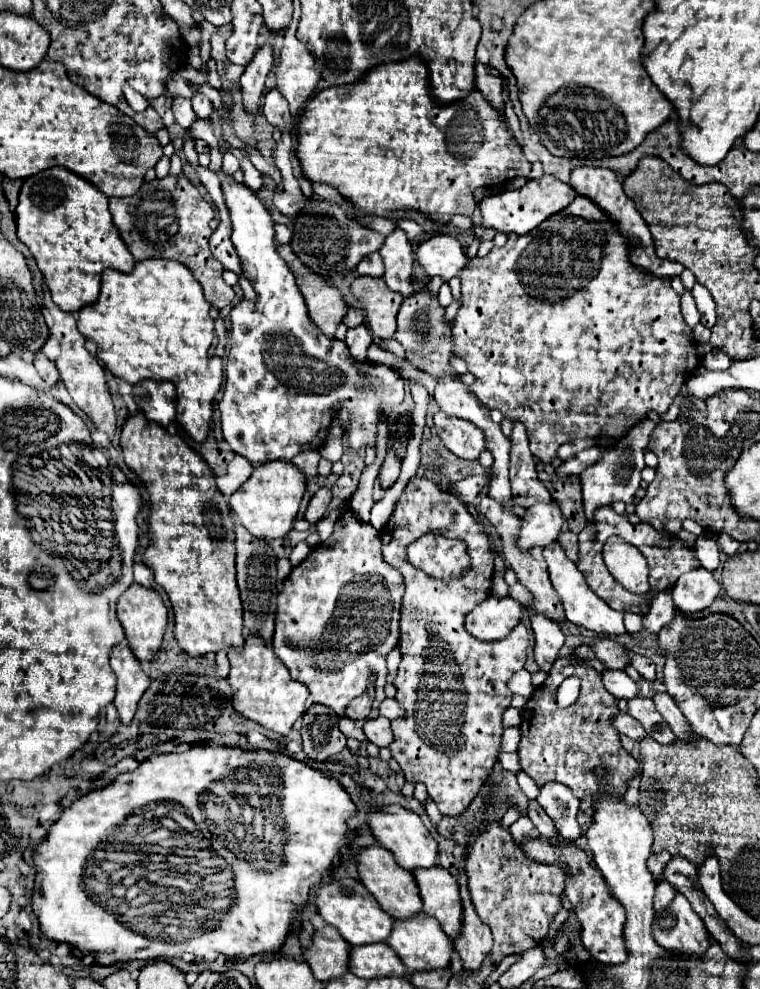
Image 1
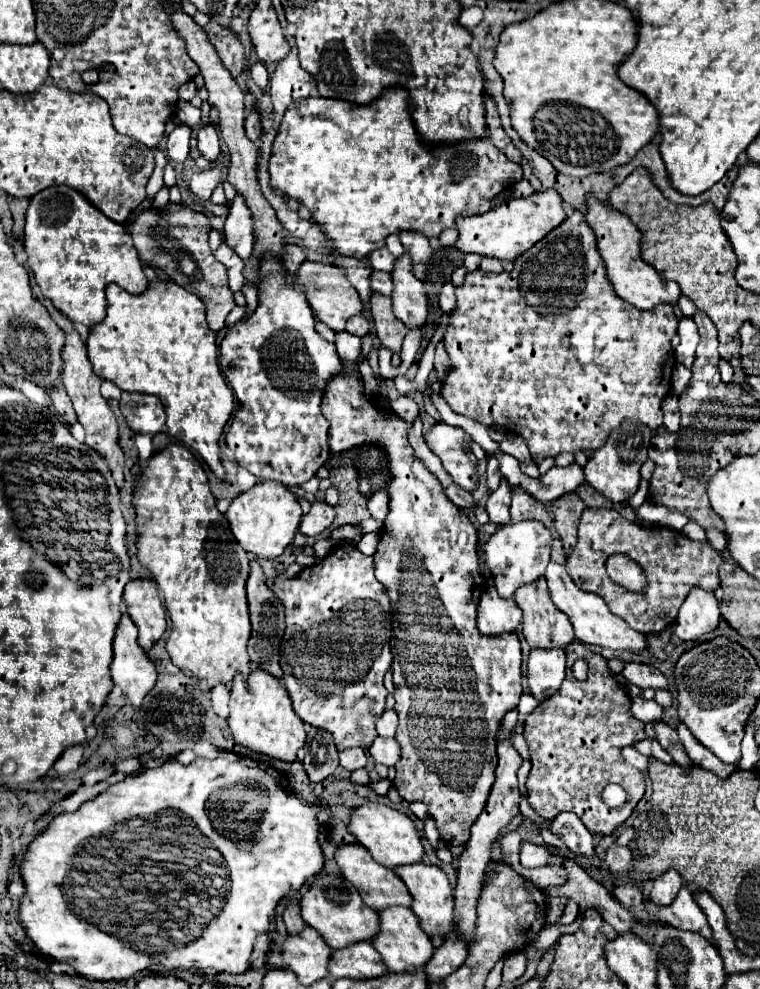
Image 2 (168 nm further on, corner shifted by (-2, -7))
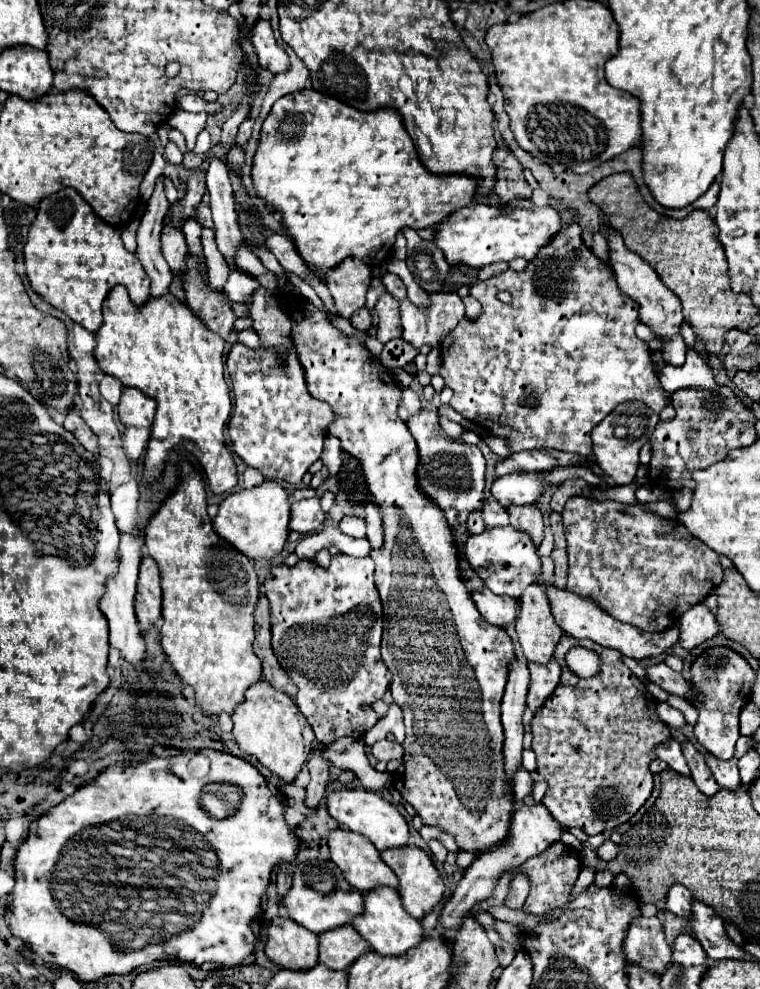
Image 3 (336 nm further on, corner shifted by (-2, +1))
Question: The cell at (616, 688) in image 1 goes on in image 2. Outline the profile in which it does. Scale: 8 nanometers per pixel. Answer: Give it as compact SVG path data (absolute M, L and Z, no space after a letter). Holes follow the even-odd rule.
M642 697L632 699L632 715L642 723L656 723L662 721L664 709L656 701L646 701Z

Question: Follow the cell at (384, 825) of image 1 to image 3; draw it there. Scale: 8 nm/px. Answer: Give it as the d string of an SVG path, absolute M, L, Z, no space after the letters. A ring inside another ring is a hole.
M342 789L342 791L334 791L328 797L328 813L344 829L350 829L350 831L360 833L366 839L370 839L378 851L386 851L386 849L392 849L392 847L408 845L410 831L408 831L406 819L400 815L400 811L392 803L382 799L374 791L368 791L368 789Z

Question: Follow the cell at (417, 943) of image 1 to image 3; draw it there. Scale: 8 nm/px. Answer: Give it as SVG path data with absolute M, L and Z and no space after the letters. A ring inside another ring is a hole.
M388 887L372 889L372 893L366 893L364 895L364 901L366 901L366 909L364 909L364 913L360 917L356 917L356 921L352 921L352 925L372 945L372 949L378 955L400 957L408 949L420 945L420 941L424 939L422 923L416 921L412 915L408 915L404 911L402 899L396 893L396 889L388 889Z

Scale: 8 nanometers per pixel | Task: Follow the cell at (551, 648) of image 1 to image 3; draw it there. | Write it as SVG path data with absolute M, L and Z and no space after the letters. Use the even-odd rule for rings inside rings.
M552 659L546 665L540 663L528 663L530 669L530 689L528 689L528 707L534 711L540 705L544 705L544 701L550 697L552 689L556 689L560 675L562 675L562 667L558 665L556 659Z

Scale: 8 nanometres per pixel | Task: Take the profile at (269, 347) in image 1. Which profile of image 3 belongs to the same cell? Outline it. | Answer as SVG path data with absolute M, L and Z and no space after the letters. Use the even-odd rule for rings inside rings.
M294 341L286 353L276 347L250 349L242 343L234 343L226 367L234 393L234 411L228 423L234 451L266 479L294 485L302 483L308 467L320 459L326 429L334 420L334 413L328 403L316 401L308 393L304 367L298 359Z

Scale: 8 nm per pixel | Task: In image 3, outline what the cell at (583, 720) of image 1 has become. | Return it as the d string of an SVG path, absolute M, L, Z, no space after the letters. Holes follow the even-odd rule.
M562 635L554 649L556 661L564 665L562 677L554 693L534 713L532 749L538 763L536 773L548 781L548 791L542 797L542 805L562 827L580 827L588 835L598 835L604 831L614 831L618 825L626 823L650 797L654 781L648 765L652 759L656 759L656 755L652 753L652 745L656 745L658 741L668 741L670 731L668 725L664 725L652 709L652 705L656 705L656 699L648 693L646 685L622 663L620 653L608 647L596 647L594 651L598 651L602 657L600 673L596 677L582 679L568 669L564 659L574 645L590 647L590 643L582 643L572 635Z

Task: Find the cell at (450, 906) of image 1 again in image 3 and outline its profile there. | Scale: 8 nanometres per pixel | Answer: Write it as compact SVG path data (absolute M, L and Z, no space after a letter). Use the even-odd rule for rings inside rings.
M406 845L404 849L388 849L380 853L384 863L398 875L398 893L402 897L402 905L404 909L416 917L416 919L424 919L428 913L432 913L442 897L444 897L444 881L438 873L438 869L434 867L434 861L416 845Z

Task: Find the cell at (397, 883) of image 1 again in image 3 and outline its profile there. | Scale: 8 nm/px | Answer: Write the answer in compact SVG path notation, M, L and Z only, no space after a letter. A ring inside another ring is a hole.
M346 829L330 831L330 835L328 835L328 847L330 847L330 855L332 855L330 859L342 869L346 881L350 885L354 885L356 889L360 889L360 893L368 893L368 891L376 889L376 887L382 887L382 885L392 887L392 889L398 887L398 877L382 861L380 851L364 835L358 835L358 833L346 831Z

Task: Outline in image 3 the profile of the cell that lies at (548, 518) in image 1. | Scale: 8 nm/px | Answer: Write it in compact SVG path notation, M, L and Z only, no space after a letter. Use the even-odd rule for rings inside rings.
M512 525L506 527L492 527L492 529L484 529L480 535L472 535L466 541L466 549L464 549L466 559L470 561L470 565L474 567L474 571L484 579L486 587L490 591L494 591L496 595L510 595L510 597L518 597L520 593L534 583L536 579L540 579L540 557L538 557L538 549L532 541L532 537L526 531L518 531Z

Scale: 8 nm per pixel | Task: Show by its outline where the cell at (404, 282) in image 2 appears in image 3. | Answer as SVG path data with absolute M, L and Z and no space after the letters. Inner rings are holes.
M457 292L428 293L428 299L430 303L426 307L414 305L408 297L400 301L402 337L414 347L438 347L464 317L464 305Z

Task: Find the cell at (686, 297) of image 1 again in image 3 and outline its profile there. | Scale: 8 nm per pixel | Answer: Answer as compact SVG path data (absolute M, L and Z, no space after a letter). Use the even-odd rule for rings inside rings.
M688 347L686 363L682 367L665 366L658 376L662 381L662 387L668 393L674 393L674 391L678 391L682 387L690 387L690 385L698 385L702 389L712 389L712 383L714 383L712 371L704 365L700 355L692 347Z

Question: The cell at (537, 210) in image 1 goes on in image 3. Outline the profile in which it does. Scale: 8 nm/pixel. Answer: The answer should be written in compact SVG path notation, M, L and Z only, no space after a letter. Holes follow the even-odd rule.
M512 199L504 207L474 205L450 213L440 225L434 243L442 249L450 265L466 263L470 267L484 267L496 261L512 261L516 257L532 259L540 245L546 245L562 229L560 213L552 207L538 207L532 199Z

